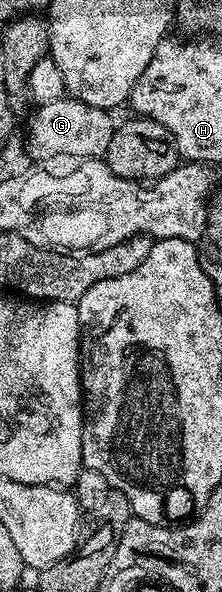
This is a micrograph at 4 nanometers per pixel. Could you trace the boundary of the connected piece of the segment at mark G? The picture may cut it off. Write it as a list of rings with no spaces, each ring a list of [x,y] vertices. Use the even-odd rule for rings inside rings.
[[[66,98],[47,102],[36,109],[29,124],[29,152],[34,161],[49,162],[56,156],[77,156],[76,158],[104,157],[107,146],[111,146],[115,120],[103,108],[87,106],[83,102]]]

